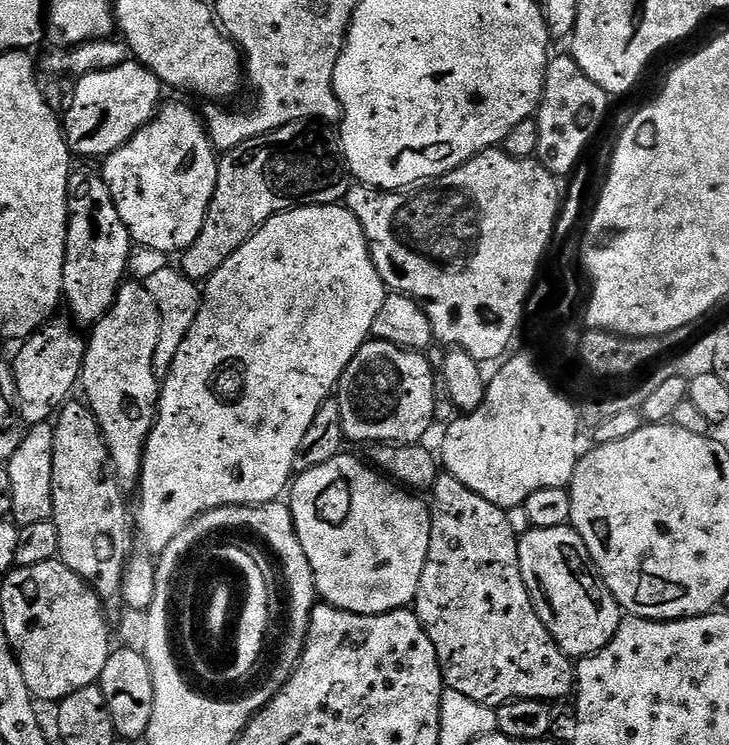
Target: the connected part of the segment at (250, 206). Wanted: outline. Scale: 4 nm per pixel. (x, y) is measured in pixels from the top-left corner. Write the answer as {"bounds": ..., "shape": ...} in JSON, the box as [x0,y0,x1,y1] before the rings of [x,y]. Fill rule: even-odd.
{"bounds":[178,120,350,282],"shape":[[[300,120],[242,142],[218,160],[214,198],[202,234],[185,248],[178,268],[195,282],[207,281],[270,218],[307,204],[334,204],[348,195],[350,173],[335,127]]]}

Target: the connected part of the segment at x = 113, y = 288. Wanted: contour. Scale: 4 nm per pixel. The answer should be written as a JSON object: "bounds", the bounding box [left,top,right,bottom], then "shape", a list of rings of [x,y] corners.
{"bounds":[64,171,133,326],"shape":[[[73,171],[68,177],[68,241],[66,242],[66,262],[64,263],[64,295],[68,308],[72,311],[71,319],[77,325],[94,326],[112,307],[116,292],[125,283],[128,271],[128,256],[133,250],[132,235],[122,226],[118,218],[118,206],[110,198],[103,175],[92,172]]]}

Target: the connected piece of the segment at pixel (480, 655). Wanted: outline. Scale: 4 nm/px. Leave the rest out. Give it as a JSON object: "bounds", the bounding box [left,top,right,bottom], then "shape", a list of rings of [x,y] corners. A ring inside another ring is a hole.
{"bounds":[414,474,576,709],"shape":[[[447,474],[437,475],[436,485],[430,489],[430,496],[432,496],[432,500],[430,499],[430,511],[432,513],[430,550],[426,554],[426,566],[422,566],[422,578],[418,582],[414,611],[434,646],[436,657],[440,663],[440,675],[444,677],[445,688],[458,690],[458,694],[466,694],[466,698],[494,709],[509,704],[512,700],[557,702],[556,700],[562,699],[563,696],[571,697],[576,683],[573,661],[560,649],[558,642],[554,642],[554,638],[546,630],[546,626],[542,626],[542,622],[534,610],[530,594],[526,590],[526,582],[522,582],[522,570],[518,558],[520,541],[510,526],[507,511],[494,506],[494,502],[486,502],[486,498],[474,494],[474,490],[462,486],[462,482],[458,482],[458,478]]]}

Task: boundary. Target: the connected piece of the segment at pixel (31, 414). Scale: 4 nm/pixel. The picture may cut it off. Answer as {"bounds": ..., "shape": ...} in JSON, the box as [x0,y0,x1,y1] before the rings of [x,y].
{"bounds":[11,319,85,425],"shape":[[[49,319],[44,327],[19,345],[20,353],[11,361],[16,375],[16,403],[20,419],[25,425],[47,424],[69,403],[72,391],[77,391],[80,371],[84,365],[85,337],[75,332],[67,319]]]}

